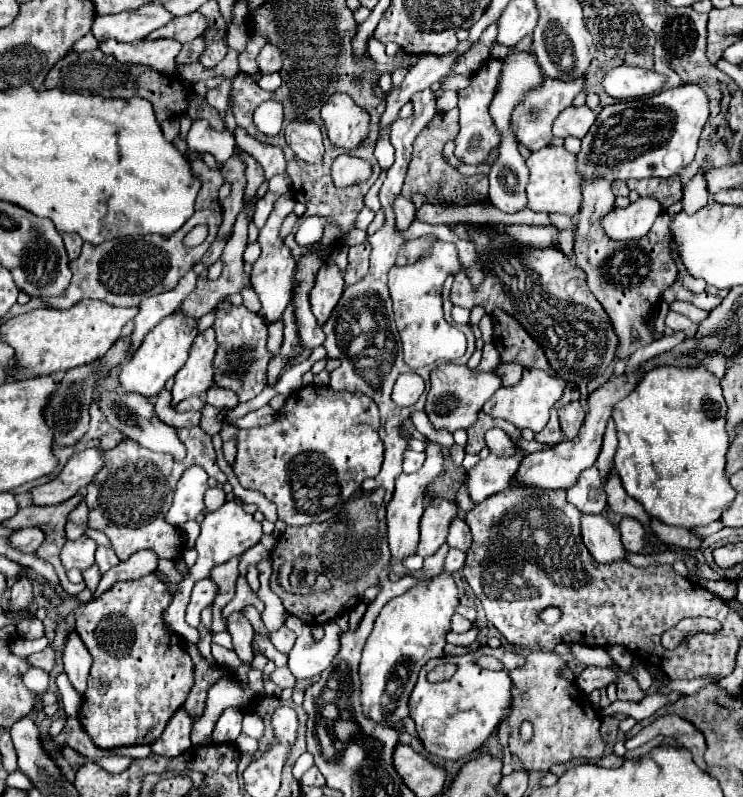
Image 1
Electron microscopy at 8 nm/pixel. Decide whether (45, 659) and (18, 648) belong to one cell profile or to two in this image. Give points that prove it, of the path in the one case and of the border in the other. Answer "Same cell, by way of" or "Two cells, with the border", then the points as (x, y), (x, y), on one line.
Two cells, with the border (26, 658), (31, 654), (42, 652), (48, 645), (51, 644)

